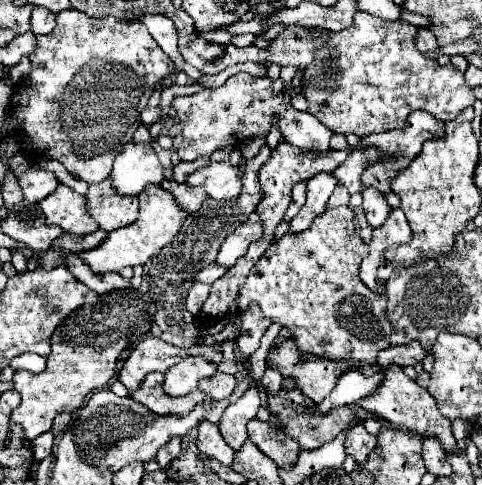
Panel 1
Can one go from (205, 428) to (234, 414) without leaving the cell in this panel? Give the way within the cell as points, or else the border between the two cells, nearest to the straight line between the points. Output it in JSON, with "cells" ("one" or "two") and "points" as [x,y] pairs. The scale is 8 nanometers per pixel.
{"cells":"two","points":[[218,425],[221,435],[223,436],[223,439],[225,439],[225,441],[236,452]]}

